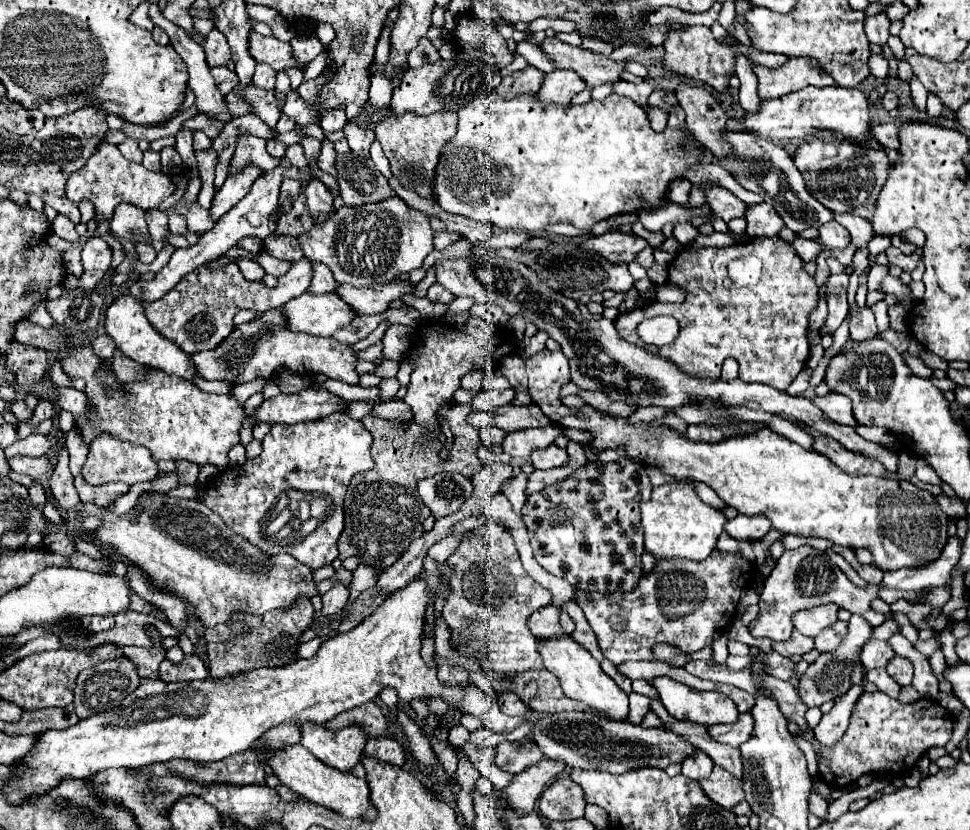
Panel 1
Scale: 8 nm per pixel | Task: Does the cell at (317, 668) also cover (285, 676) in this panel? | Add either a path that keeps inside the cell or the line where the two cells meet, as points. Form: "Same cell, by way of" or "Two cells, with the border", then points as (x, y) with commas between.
Same cell, by way of (301, 676)

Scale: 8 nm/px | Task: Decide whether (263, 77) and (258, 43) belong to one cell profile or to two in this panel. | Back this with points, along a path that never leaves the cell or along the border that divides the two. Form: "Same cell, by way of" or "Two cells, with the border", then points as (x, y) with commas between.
Two cells, with the border (257, 64), (268, 64), (270, 67), (273, 67), (277, 72)

